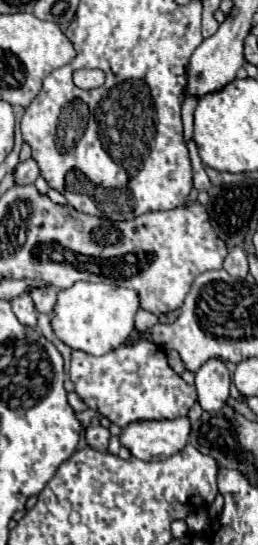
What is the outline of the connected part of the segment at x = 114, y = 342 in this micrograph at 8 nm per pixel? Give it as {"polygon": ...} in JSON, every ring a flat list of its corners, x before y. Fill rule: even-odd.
{"polygon":[[76,281,72,287,58,291,58,301,54,305,50,325,56,337,68,347,90,355,106,355,118,349,134,331,134,315,138,307,138,295,132,289,106,283]]}

